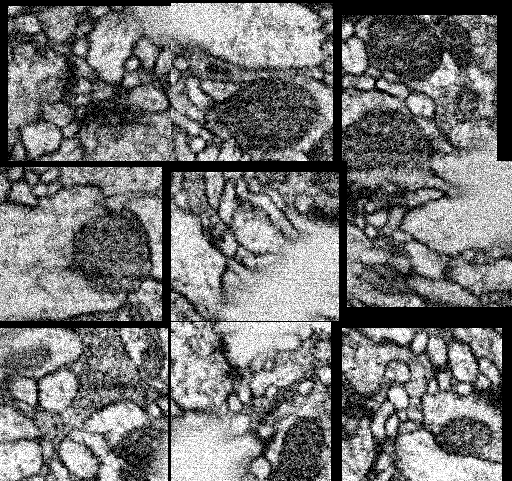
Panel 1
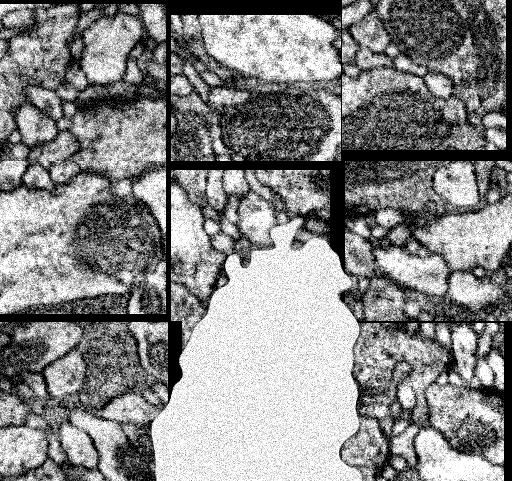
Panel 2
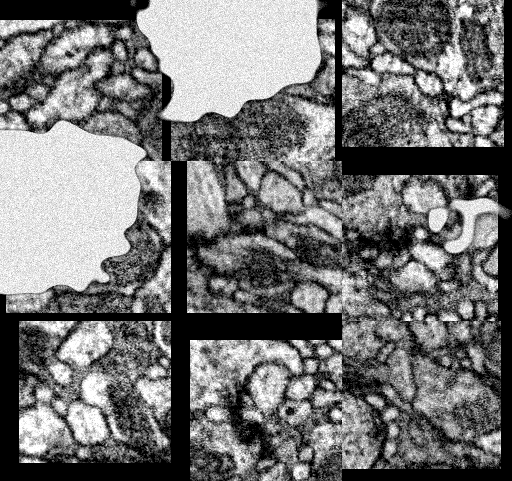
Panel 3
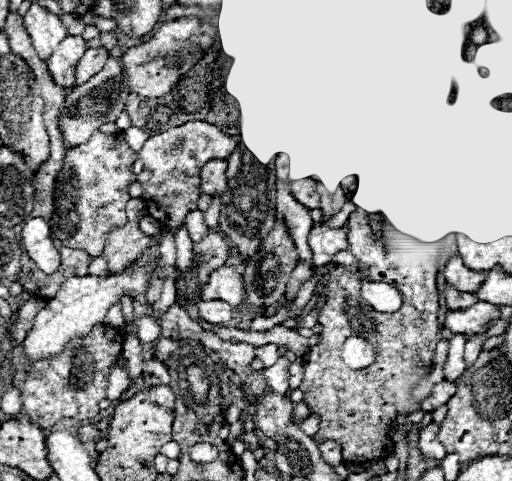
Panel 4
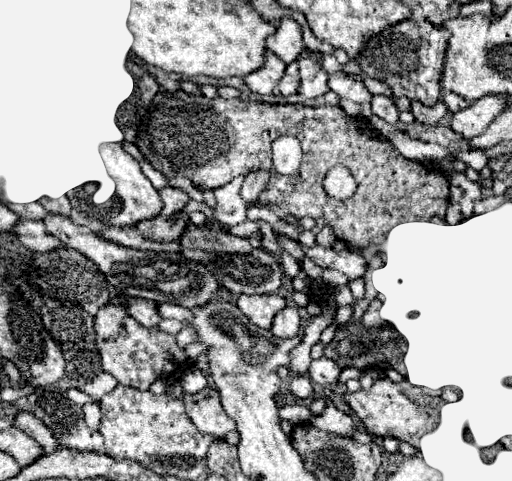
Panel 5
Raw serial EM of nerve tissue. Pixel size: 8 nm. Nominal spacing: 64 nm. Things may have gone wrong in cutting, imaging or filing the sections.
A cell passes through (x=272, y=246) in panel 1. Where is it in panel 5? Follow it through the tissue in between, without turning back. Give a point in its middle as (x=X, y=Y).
(x=231, y=210)

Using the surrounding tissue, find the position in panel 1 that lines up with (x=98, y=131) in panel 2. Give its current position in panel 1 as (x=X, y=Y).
(x=101, y=137)

